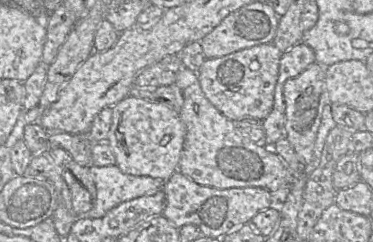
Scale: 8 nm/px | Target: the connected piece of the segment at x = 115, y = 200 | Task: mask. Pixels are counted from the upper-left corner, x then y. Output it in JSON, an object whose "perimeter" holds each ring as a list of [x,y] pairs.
{"perimeter":[[[116,164],[103,167],[89,165],[89,172],[96,186],[94,206],[85,215],[90,218],[103,217],[122,202],[162,189],[164,183],[163,180],[150,176],[125,174]]]}

